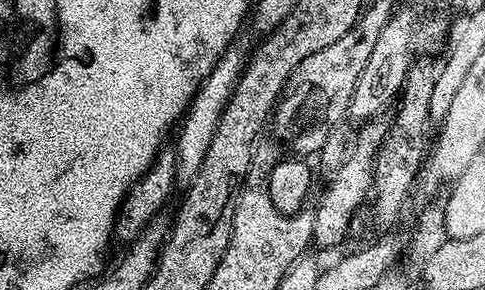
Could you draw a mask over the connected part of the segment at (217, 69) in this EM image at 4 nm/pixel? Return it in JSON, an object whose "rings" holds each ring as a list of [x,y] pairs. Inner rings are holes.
{"rings":[[[237,37],[231,42],[229,49],[217,61],[217,65],[209,73],[199,87],[191,106],[181,121],[178,128],[179,141],[176,143],[173,151],[175,156],[175,182],[180,188],[190,187],[191,182],[197,177],[201,165],[205,161],[205,153],[209,153],[209,141],[213,141],[213,133],[217,133],[221,113],[225,109],[232,93],[235,92],[235,86],[239,83],[239,78],[252,52],[253,43],[244,37]]]}

